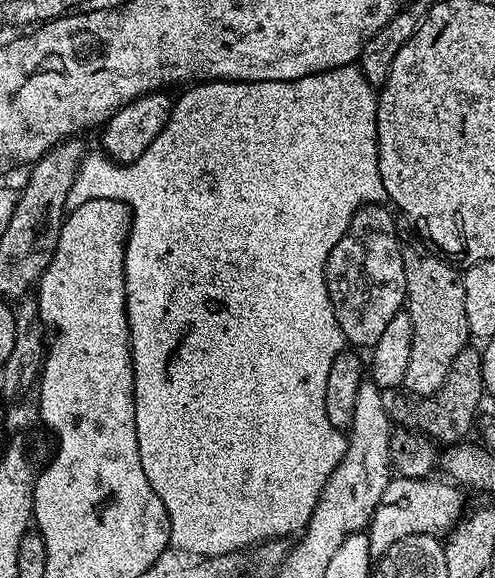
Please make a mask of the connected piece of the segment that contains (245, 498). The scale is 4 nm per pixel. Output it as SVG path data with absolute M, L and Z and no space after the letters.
M347 64L341 68L331 68L328 72L318 72L315 76L303 76L297 80L246 80L243 82L229 82L227 80L214 80L200 82L189 87L179 97L175 97L172 106L172 116L166 126L150 142L148 149L133 164L118 164L108 159L103 154L85 155L80 162L80 170L76 173L70 192L66 194L69 206L81 204L85 198L115 198L128 205L132 218L132 226L128 229L128 242L124 245L124 289L126 290L126 310L128 311L128 338L132 350L132 377L134 378L134 422L136 423L136 437L138 438L138 454L142 458L142 470L146 470L146 478L162 498L168 515L168 538L175 551L188 558L207 558L210 556L231 556L239 553L240 548L247 544L253 546L261 542L271 541L273 538L284 538L291 532L303 533L307 528L314 510L318 506L318 498L326 486L326 482L334 474L334 470L342 462L344 451L348 448L345 433L339 428L330 426L330 418L326 418L326 380L330 378L330 366L334 366L334 358L345 351L346 341L342 330L338 326L338 318L334 318L334 310L330 302L330 294L326 286L326 262L338 246L340 239L348 232L350 222L359 208L366 204L383 205L386 197L382 186L382 174L378 170L378 130L376 129L376 98L377 89L362 74L356 64Z

